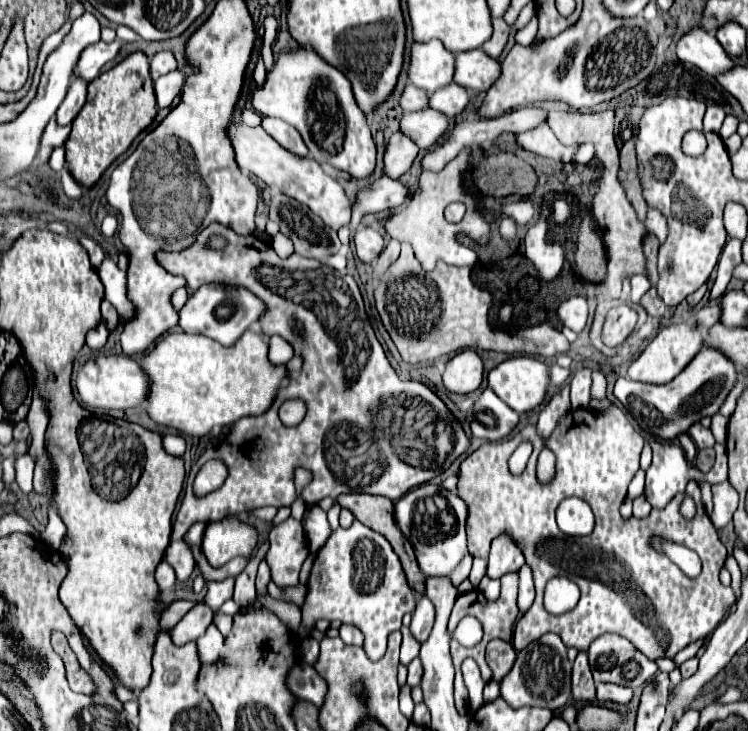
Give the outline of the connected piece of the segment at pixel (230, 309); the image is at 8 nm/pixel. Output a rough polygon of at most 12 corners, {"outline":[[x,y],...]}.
{"outline":[[202,285],[180,309],[186,333],[234,345],[266,311],[244,287]]}

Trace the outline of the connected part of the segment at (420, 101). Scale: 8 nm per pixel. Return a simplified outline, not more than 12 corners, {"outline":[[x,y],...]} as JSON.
{"outline":[[406,85],[400,105],[404,111],[428,107],[428,93]]}

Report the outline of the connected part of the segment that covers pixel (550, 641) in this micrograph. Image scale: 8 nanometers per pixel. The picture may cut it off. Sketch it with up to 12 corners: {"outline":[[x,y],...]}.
{"outline":[[556,633],[518,653],[510,707],[566,707],[572,663]]}

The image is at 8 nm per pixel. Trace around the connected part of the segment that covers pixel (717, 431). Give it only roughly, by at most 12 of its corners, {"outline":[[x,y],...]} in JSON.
{"outline":[[724,415],[712,417],[712,433],[718,443],[726,441],[728,419]]}

